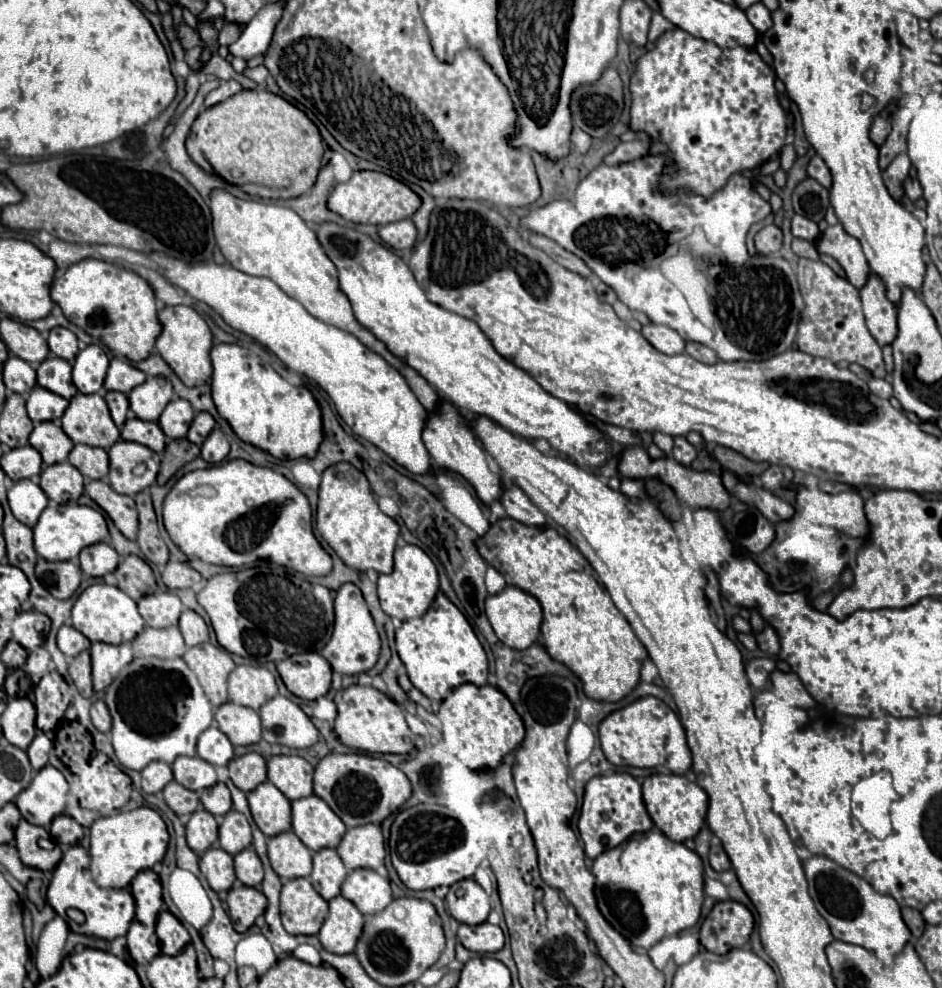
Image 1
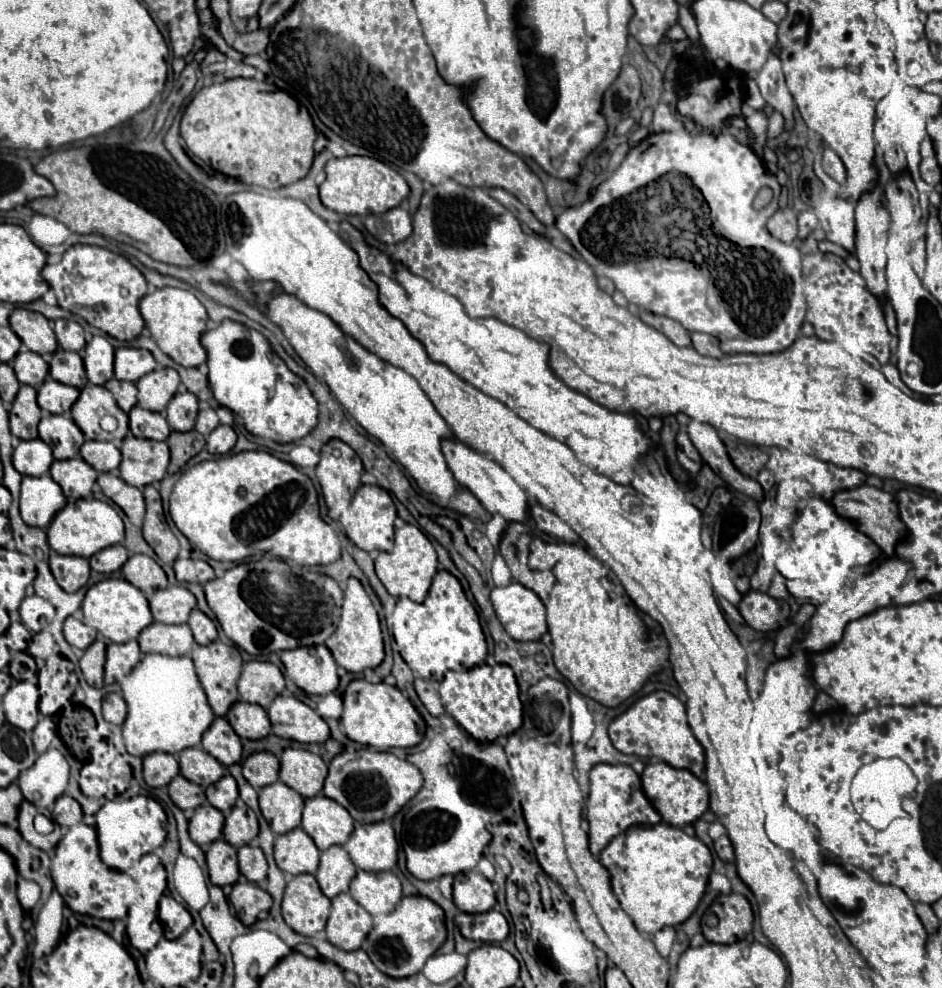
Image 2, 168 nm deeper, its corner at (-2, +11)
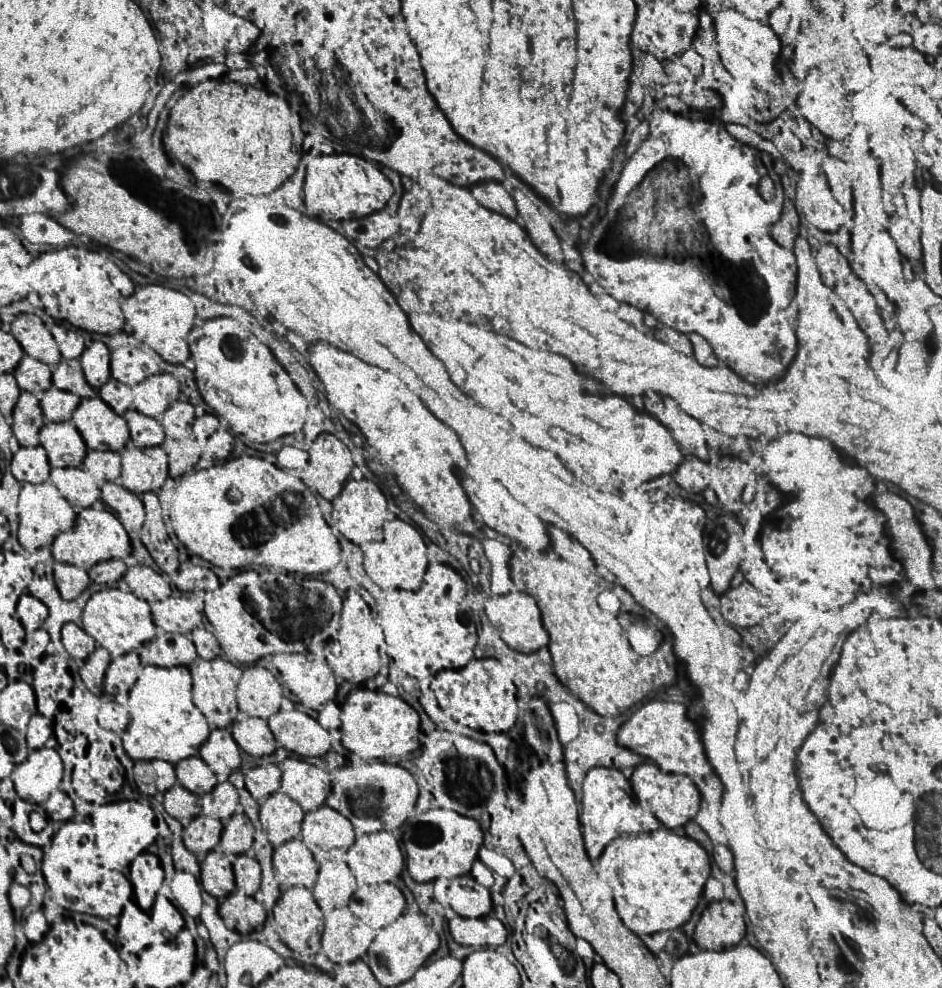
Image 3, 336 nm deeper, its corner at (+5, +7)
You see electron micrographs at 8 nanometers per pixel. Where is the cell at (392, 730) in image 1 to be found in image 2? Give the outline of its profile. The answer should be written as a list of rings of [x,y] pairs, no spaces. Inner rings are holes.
[[[363,678],[353,680],[345,694],[345,712],[343,712],[343,726],[345,734],[363,746],[375,750],[389,750],[389,748],[409,748],[421,742],[421,714],[413,708],[413,704],[399,692],[399,688],[389,686],[385,682],[367,682]]]

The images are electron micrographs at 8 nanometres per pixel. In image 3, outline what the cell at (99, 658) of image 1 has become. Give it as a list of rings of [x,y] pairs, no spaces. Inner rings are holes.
[[[128,652],[124,656],[114,658],[106,670],[104,690],[108,694],[126,694],[138,680],[140,670],[142,670],[142,662],[136,652]]]

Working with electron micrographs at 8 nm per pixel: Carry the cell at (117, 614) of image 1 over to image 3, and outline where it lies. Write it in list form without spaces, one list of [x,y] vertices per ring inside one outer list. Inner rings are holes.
[[[106,586],[106,588],[98,590],[96,594],[92,594],[88,604],[84,606],[82,626],[96,640],[96,644],[110,650],[112,656],[122,656],[126,652],[134,652],[144,642],[148,642],[156,636],[156,626],[150,618],[150,604],[132,592],[124,592],[124,590],[112,588],[112,586]]]

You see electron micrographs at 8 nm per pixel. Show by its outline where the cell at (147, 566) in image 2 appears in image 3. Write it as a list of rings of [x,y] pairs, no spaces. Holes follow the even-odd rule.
[[[142,564],[130,566],[128,572],[124,574],[124,582],[138,598],[144,598],[148,602],[162,600],[162,598],[170,596],[170,592],[172,592],[170,582],[164,574],[160,574],[158,570],[150,568],[150,566],[142,566]]]

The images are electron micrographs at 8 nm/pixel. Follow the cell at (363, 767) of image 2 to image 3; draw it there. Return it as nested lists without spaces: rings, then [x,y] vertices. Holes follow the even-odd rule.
[[[382,760],[362,762],[358,766],[344,764],[332,782],[326,806],[344,814],[356,834],[370,834],[378,830],[396,830],[410,814],[418,798],[416,778],[398,764],[388,764]]]

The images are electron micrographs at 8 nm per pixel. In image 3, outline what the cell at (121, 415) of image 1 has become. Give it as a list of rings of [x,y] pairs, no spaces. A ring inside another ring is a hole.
[[[110,378],[108,384],[100,388],[100,398],[118,414],[124,414],[132,406],[132,390],[126,384],[120,384],[118,380]]]

